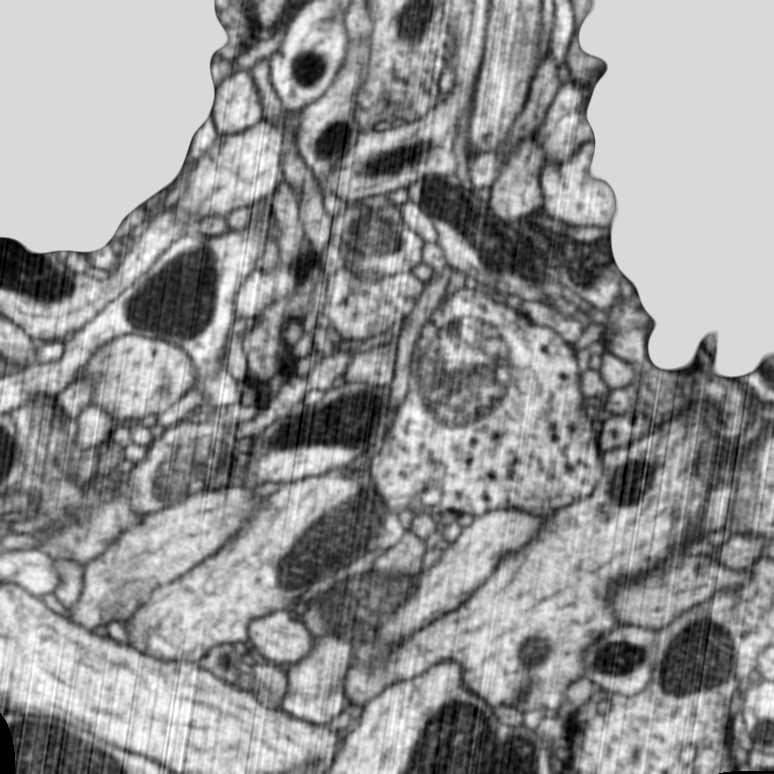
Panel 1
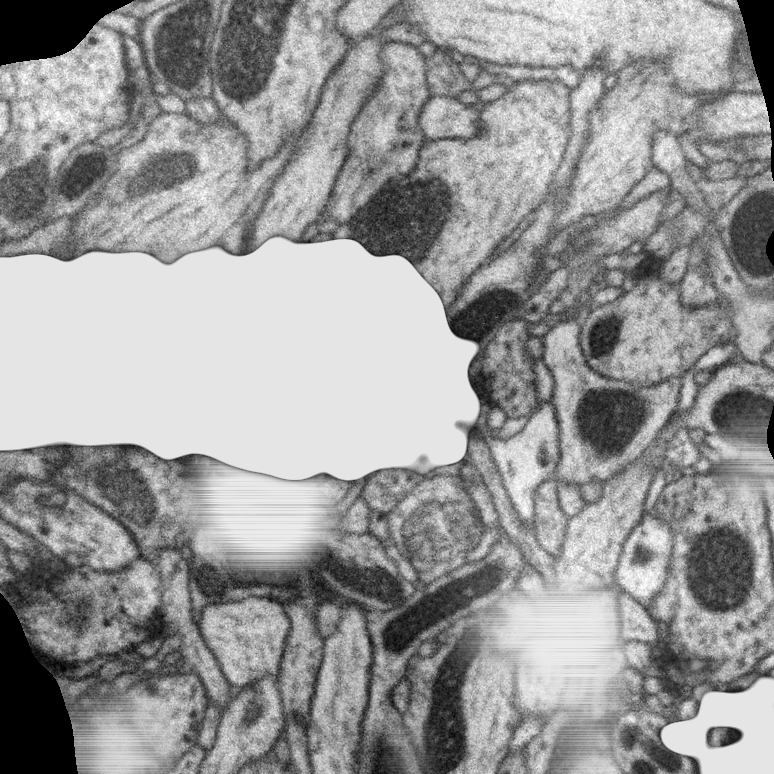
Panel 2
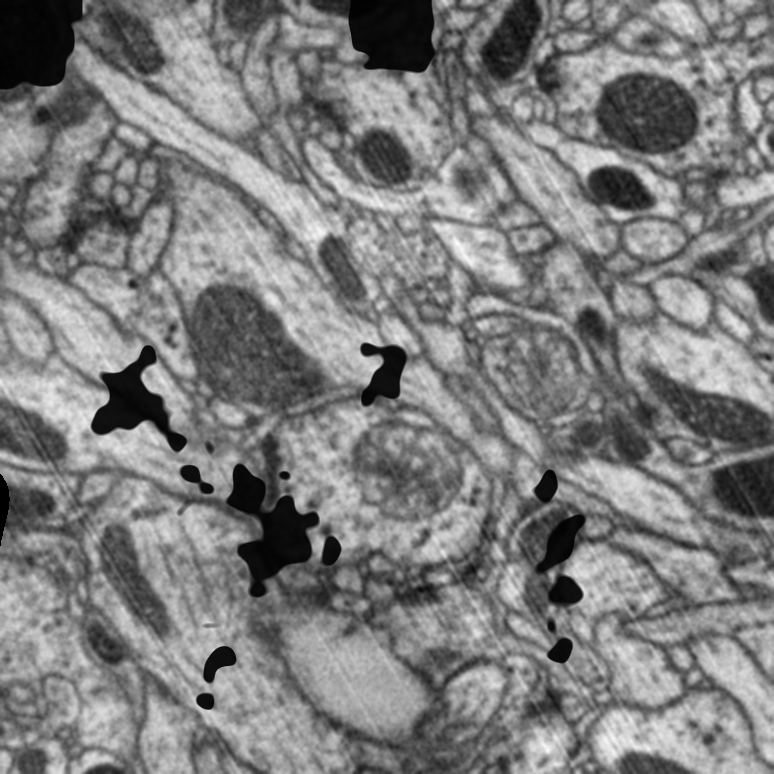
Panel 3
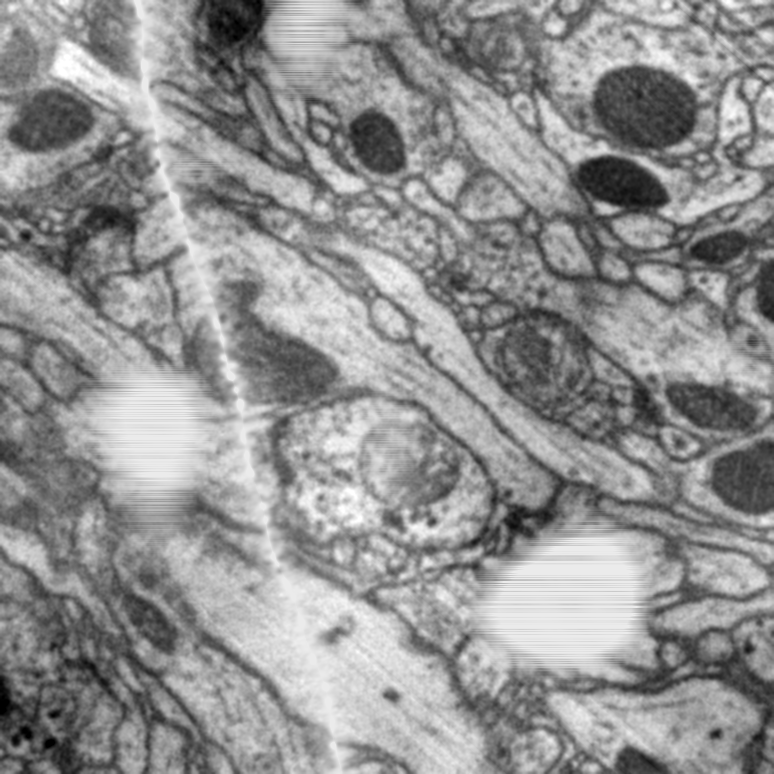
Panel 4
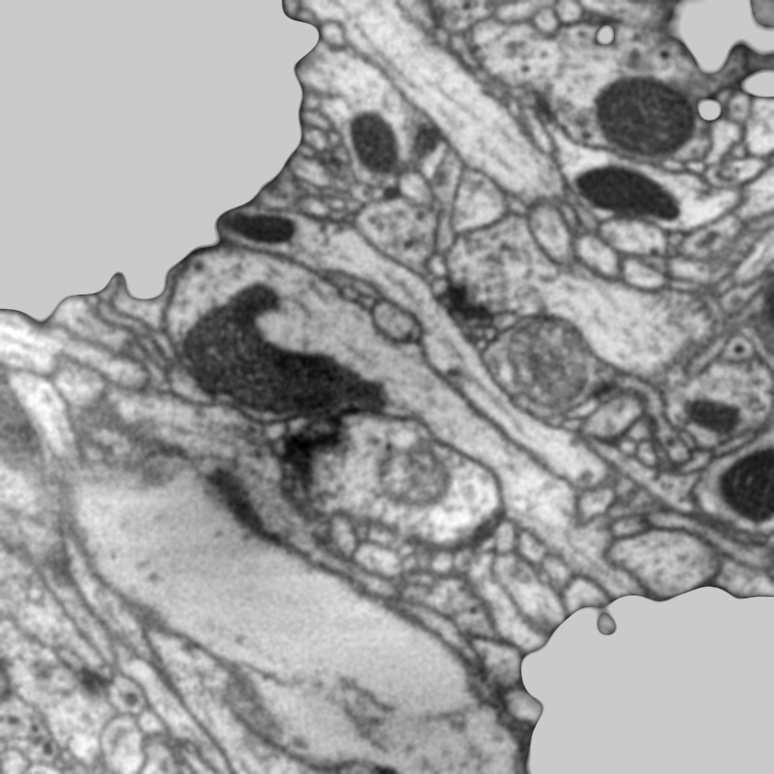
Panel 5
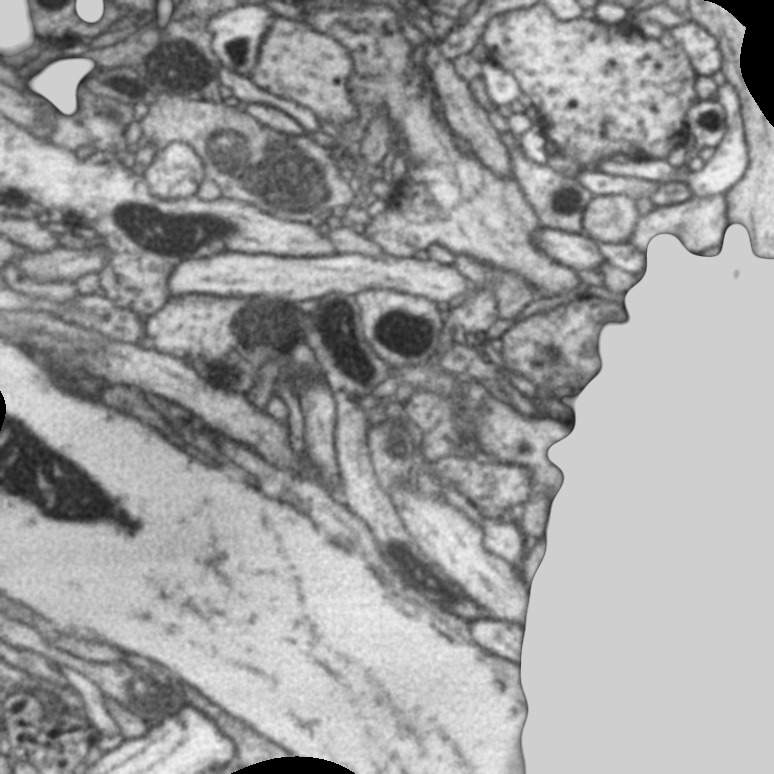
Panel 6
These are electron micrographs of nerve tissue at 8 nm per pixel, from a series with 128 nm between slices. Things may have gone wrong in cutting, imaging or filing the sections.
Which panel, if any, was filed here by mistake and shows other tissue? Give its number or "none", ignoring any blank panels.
none

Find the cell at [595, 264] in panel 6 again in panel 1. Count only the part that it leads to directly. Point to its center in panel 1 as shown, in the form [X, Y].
[304, 67]

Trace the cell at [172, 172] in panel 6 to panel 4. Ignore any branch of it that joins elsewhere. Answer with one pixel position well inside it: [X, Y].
[159, 229]

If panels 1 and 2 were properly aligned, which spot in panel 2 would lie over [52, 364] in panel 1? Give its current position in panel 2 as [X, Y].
[719, 336]

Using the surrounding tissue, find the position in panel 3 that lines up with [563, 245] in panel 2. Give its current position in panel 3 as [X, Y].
[296, 180]

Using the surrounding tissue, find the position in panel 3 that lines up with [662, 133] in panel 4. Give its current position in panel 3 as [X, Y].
[664, 141]

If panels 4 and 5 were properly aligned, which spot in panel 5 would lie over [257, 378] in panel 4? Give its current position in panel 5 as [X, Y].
[261, 386]

